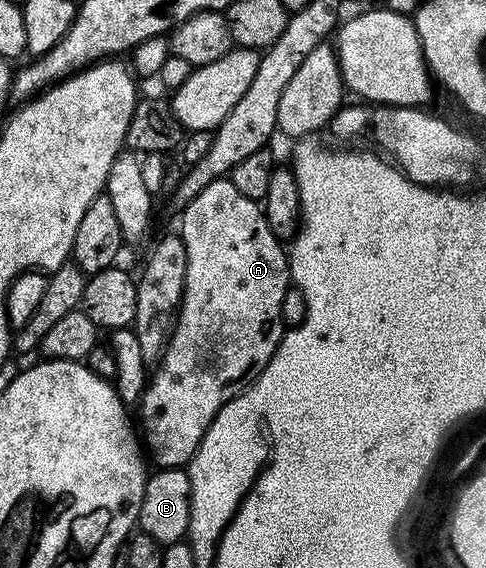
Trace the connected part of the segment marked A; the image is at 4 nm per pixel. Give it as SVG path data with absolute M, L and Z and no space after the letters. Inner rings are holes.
M231 179L215 181L198 191L194 200L183 206L182 213L184 218L178 232L186 247L184 297L176 327L158 362L160 370L153 377L151 374L150 384L138 405L139 428L143 440L149 441L147 452L150 457L152 452L155 464L160 467L187 466L221 407L244 392L266 363L270 363L286 332L280 312L282 299L290 288L290 257L285 246L270 231L263 208L238 192Z

